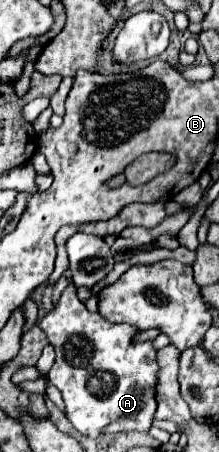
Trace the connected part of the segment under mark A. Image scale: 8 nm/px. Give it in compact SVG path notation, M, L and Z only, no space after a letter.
M69 284L59 298L59 304L45 314L45 318L39 322L39 328L47 334L49 344L53 344L57 358L53 368L49 370L47 378L49 382L61 392L65 402L65 412L71 424L85 436L99 436L105 428L109 432L129 432L129 430L149 430L151 420L155 414L155 382L157 382L157 350L151 346L151 342L133 344L135 330L127 324L113 324L105 320L97 312L89 312L85 304L77 298L77 290L73 284Z

